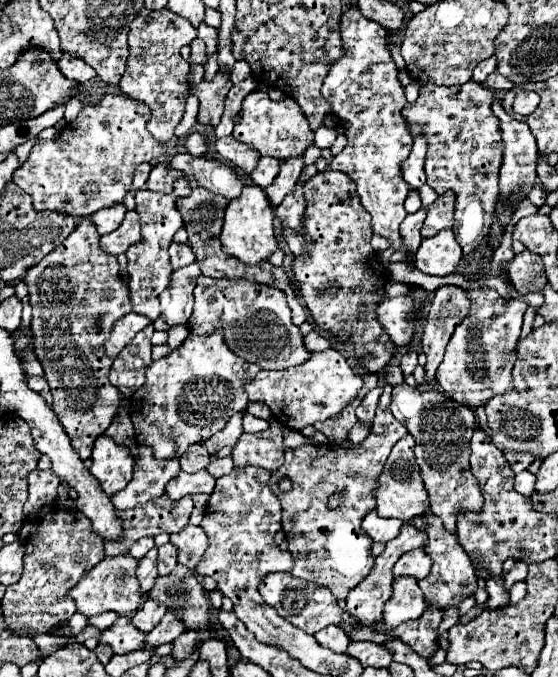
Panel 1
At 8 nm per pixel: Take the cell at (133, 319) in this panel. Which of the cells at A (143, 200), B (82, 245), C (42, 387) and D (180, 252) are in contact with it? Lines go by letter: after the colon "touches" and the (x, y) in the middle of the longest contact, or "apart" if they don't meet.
A: touches (142, 315)
B: touches (110, 332)
C: apart
D: apart

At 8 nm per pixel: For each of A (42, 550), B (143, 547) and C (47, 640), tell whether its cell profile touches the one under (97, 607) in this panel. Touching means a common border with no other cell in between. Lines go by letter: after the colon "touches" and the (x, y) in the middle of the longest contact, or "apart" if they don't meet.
A: touches (78, 581)
B: touches (132, 556)
C: apart

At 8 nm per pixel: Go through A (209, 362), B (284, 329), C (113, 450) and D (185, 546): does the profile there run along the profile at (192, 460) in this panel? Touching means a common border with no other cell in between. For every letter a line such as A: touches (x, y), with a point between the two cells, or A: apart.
A: touches (187, 447)
B: apart
C: apart
D: apart

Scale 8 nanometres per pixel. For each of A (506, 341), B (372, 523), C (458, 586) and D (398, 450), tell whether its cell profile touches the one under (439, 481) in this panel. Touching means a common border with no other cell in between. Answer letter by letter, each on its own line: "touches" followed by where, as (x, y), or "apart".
A: touches (454, 399)
B: apart
C: touches (442, 521)
D: touches (419, 469)

